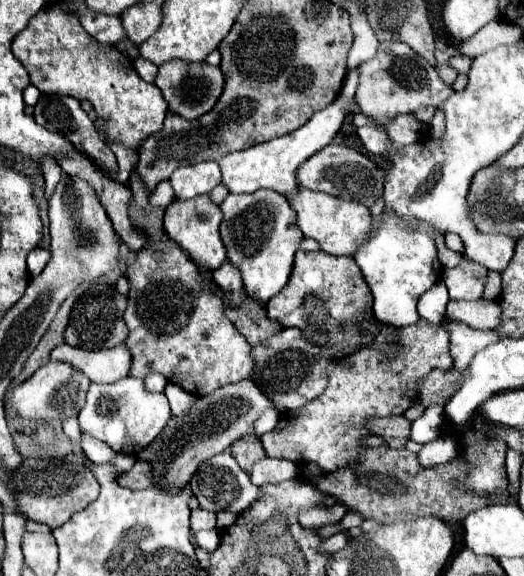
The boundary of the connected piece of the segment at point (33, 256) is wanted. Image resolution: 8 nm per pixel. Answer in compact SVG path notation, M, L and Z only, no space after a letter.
M35 248L29 256L27 256L27 268L29 268L29 274L31 276L37 276L41 274L41 270L47 266L51 254L49 250L41 250L41 248Z

